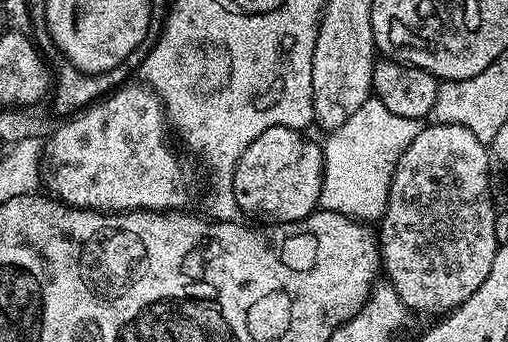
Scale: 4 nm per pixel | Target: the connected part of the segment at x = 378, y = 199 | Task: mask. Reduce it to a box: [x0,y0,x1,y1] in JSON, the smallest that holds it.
[321,97,423,220]

